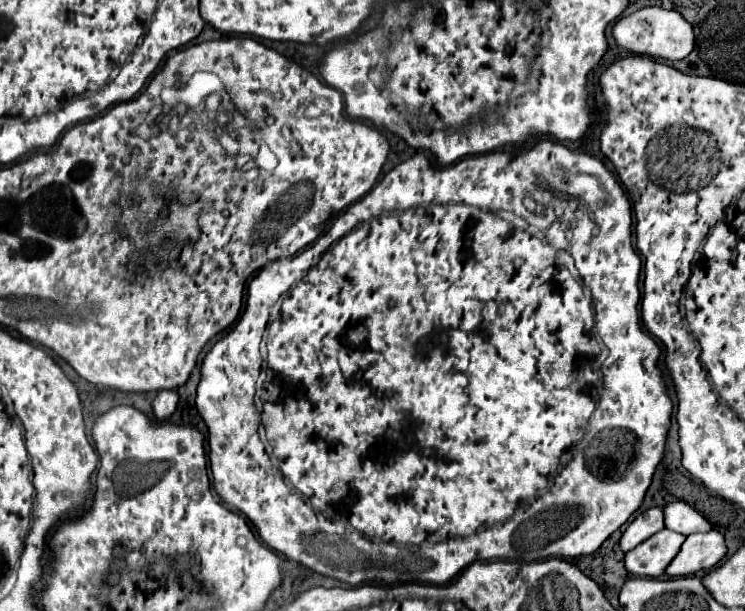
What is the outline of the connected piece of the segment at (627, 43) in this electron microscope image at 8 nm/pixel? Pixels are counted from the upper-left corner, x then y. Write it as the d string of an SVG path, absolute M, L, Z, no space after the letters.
M645 7L619 19L613 27L613 37L619 47L623 47L633 55L647 55L647 57L659 57L669 61L685 59L695 47L693 25L687 23L681 17L681 13L667 11L663 7Z

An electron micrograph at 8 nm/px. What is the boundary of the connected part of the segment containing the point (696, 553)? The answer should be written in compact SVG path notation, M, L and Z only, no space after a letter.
M713 529L709 533L695 533L685 539L681 551L665 573L669 577L683 577L697 571L709 571L725 557L725 553L725 537L719 531Z

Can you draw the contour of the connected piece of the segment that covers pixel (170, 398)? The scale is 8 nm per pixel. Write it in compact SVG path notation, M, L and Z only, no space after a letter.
M159 391L159 395L153 401L155 419L159 419L159 421L167 419L177 409L177 401L179 401L177 391Z

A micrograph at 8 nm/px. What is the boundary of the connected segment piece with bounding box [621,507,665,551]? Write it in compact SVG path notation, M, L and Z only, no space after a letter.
M663 507L647 509L639 517L635 517L635 521L625 529L625 533L621 537L621 549L623 551L631 551L639 543L649 539L657 531L661 531L663 527L665 527L663 525Z

